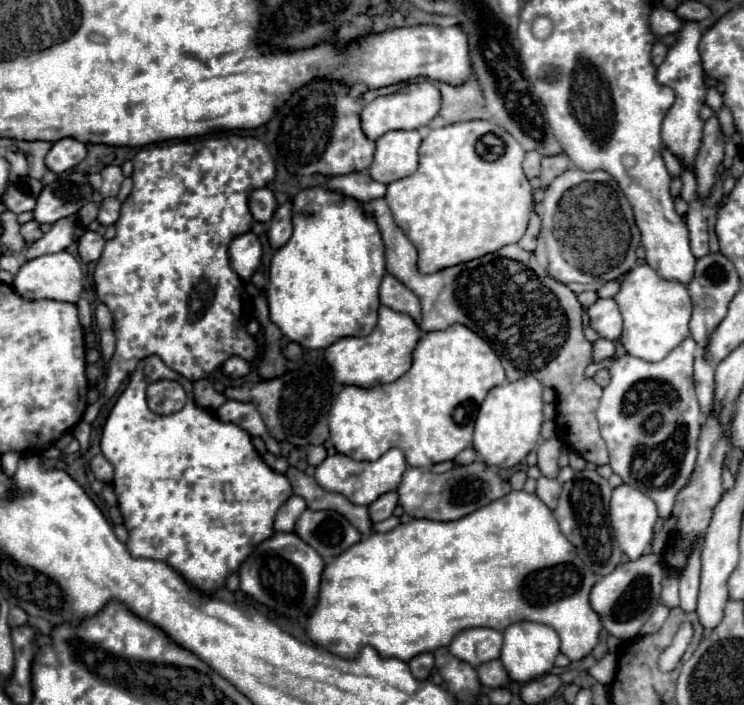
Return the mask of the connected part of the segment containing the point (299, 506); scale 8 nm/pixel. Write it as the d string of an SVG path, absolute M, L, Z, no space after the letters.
M292 495L276 513L274 519L274 531L284 531L284 533L292 533L294 525L298 521L298 517L306 511L306 501L302 501L302 497Z

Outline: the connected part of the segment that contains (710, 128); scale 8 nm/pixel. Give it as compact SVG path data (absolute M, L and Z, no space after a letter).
M710 117L704 123L702 147L696 157L696 181L698 181L700 197L706 197L714 185L714 175L724 159L724 143L726 143L726 137L720 129L718 117Z

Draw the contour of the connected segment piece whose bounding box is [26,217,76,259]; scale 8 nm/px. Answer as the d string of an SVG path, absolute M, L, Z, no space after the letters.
M64 217L52 225L48 233L44 233L38 241L34 241L26 253L26 259L30 257L40 257L46 253L58 253L64 251L72 243L72 233L74 233L76 221L72 217Z

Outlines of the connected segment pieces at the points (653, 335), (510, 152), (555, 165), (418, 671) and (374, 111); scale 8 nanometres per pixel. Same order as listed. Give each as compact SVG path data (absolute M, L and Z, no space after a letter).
M648 263L634 265L622 279L620 289L614 295L614 301L620 307L620 313L624 317L624 331L620 335L620 341L626 349L626 353L644 359L644 361L662 361L682 337L690 337L690 313L692 313L692 301L688 295L688 289L680 281L670 281L660 277Z
M490 121L454 123L432 129L422 141L418 153L420 165L416 173L390 183L384 199L394 215L396 225L406 233L418 251L420 273L436 273L520 241L530 219L532 187L522 171L526 151L518 145L518 141L514 141L514 137L510 137L510 133Z
M562 155L562 157L544 157L542 159L542 173L540 173L540 187L546 189L558 175L568 171L572 161Z
M420 653L420 655L412 657L408 661L408 665L416 679L426 679L430 675L430 669L434 667L434 657L432 657L432 653Z
M422 81L422 83L408 83L406 87L402 87L400 91L386 95L386 97L376 97L372 103L364 105L362 113L360 113L360 125L362 131L366 133L366 137L370 141L376 141L378 137L382 137L388 131L396 131L396 129L420 129L424 125L428 125L440 111L440 91Z

